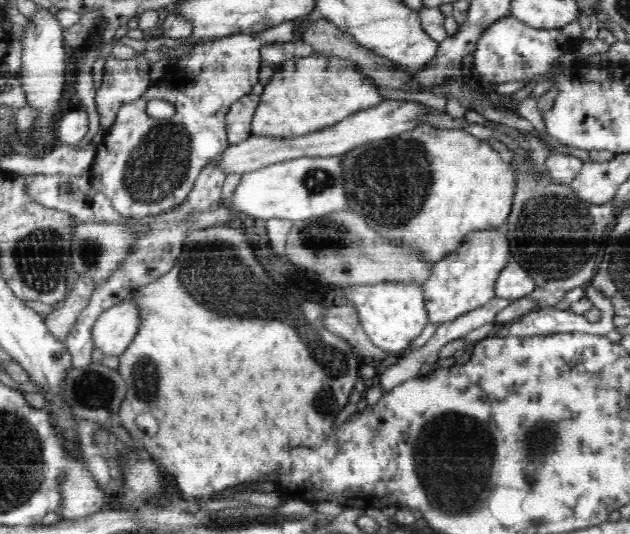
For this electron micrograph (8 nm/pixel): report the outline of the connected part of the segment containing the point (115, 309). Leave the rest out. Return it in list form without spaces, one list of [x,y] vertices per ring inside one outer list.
[[[129,300],[104,310],[93,324],[94,348],[105,356],[119,357],[138,332],[139,321],[135,302]]]

